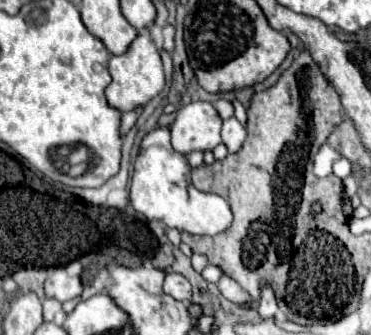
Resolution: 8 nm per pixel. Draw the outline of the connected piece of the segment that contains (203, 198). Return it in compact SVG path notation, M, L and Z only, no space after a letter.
M167 127L149 131L141 141L141 149L135 159L135 171L129 187L129 205L147 219L163 221L167 227L175 227L193 235L217 235L225 231L233 221L229 203L219 195L197 190L191 183L191 171L185 155L173 151Z

